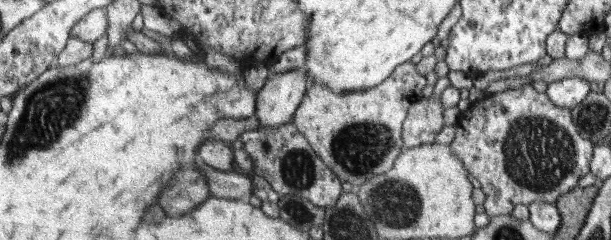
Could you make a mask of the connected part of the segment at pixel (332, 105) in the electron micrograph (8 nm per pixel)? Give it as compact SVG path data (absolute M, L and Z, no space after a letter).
M405 62L398 66L395 72L382 84L366 90L356 90L350 93L333 94L326 84L312 84L307 89L299 109L291 118L291 122L298 128L311 149L318 154L319 158L335 172L343 182L350 182L354 188L364 185L364 182L372 180L378 174L388 173L399 154L405 148L401 131L406 121L410 107L422 98L422 89L426 86L426 76L420 76L416 70L416 64Z

